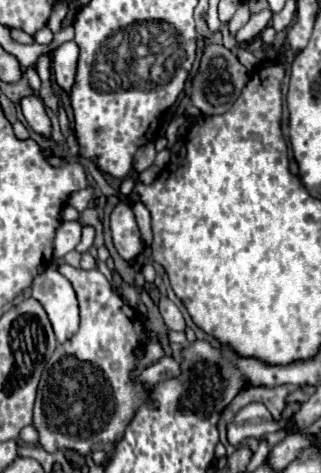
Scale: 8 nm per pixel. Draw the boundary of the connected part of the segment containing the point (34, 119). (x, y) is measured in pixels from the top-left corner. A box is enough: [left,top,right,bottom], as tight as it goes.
[22,96,52,138]

